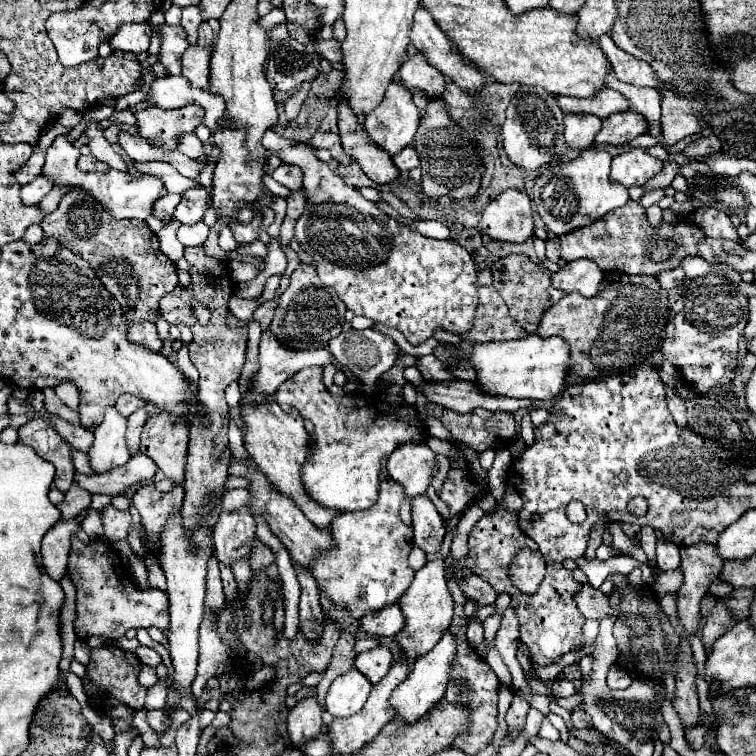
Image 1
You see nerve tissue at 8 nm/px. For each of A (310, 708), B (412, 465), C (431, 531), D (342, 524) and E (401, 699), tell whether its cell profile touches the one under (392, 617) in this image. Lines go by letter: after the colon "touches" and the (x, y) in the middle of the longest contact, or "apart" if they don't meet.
A: apart
B: apart
C: apart
D: touches (379, 608)
E: apart

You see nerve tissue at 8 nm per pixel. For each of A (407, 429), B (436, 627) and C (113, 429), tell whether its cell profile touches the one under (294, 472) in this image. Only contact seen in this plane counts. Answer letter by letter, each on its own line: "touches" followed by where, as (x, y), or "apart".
A: touches (304, 483)
B: apart
C: apart

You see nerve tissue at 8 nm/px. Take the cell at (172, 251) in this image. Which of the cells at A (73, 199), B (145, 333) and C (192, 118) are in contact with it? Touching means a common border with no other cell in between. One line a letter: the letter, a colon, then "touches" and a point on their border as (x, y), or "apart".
A: touches (162, 251)
B: apart
C: apart

